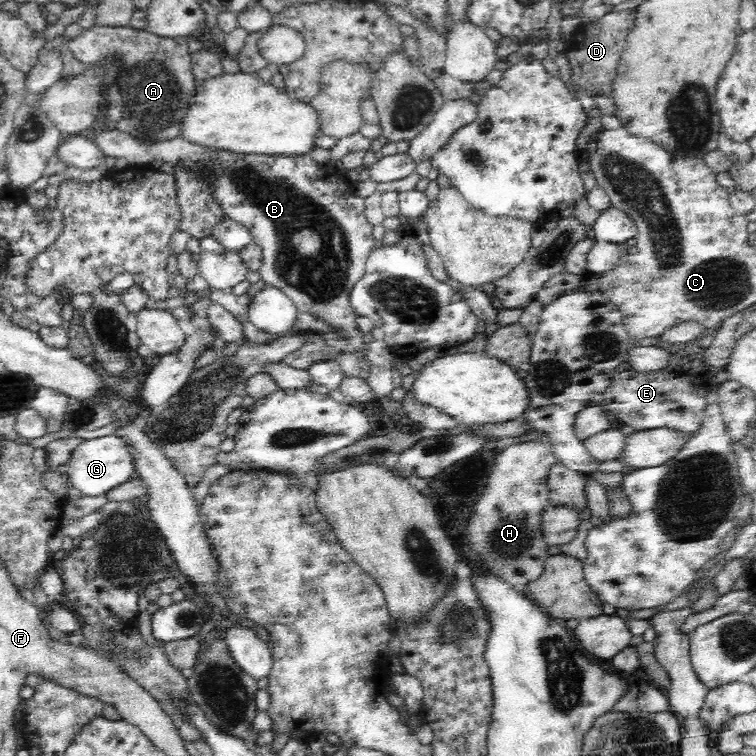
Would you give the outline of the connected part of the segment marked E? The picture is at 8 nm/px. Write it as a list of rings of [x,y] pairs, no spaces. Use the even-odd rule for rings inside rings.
[[[628,368],[612,379],[600,405],[609,415],[614,415],[626,426],[632,426],[634,431],[672,428],[683,433],[694,433],[701,425],[706,398],[696,392],[698,388],[688,380],[688,376],[668,378],[668,374],[669,369],[663,372],[637,372]]]

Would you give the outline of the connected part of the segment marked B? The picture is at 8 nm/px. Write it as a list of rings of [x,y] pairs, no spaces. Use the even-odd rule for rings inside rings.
[[[102,128],[101,132],[98,132],[94,136],[93,143],[97,146],[103,156],[112,156],[112,158],[124,157],[128,161],[130,166],[137,165],[148,165],[150,162],[154,164],[159,164],[163,162],[170,162],[173,166],[176,166],[180,161],[186,167],[202,167],[210,177],[212,177],[212,189],[216,193],[216,201],[222,205],[222,209],[226,213],[227,218],[238,222],[245,226],[245,228],[253,235],[254,243],[260,246],[263,251],[263,266],[259,271],[260,278],[264,280],[264,283],[270,287],[274,287],[282,293],[286,294],[292,300],[292,303],[297,307],[298,312],[307,312],[319,320],[323,320],[327,324],[330,324],[332,328],[332,333],[335,338],[343,338],[350,344],[357,352],[362,354],[370,369],[370,376],[368,376],[367,383],[372,390],[375,398],[390,398],[392,396],[392,390],[396,388],[392,383],[392,361],[395,356],[392,354],[390,346],[385,341],[385,339],[375,339],[371,342],[364,342],[362,339],[362,333],[358,330],[358,325],[355,322],[356,316],[354,314],[354,309],[350,306],[350,292],[352,288],[356,285],[356,282],[362,278],[365,274],[365,268],[367,264],[367,259],[370,254],[376,249],[376,242],[373,236],[373,225],[370,224],[366,215],[364,214],[364,198],[357,197],[354,195],[356,192],[356,183],[354,183],[348,175],[345,174],[343,170],[336,169],[330,163],[326,163],[324,166],[316,164],[309,154],[304,154],[304,156],[294,156],[294,158],[287,158],[287,156],[264,156],[260,154],[237,154],[236,152],[217,150],[210,147],[205,147],[200,144],[194,144],[182,137],[174,138],[174,140],[164,140],[164,142],[158,142],[158,144],[144,144],[139,142],[137,138],[133,138],[128,134],[120,132],[118,129]]]

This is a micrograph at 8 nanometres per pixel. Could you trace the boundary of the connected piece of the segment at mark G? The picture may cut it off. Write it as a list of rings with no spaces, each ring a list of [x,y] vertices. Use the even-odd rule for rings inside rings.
[[[116,434],[88,439],[73,450],[65,473],[72,488],[84,496],[102,496],[136,477],[136,463],[130,443]]]

